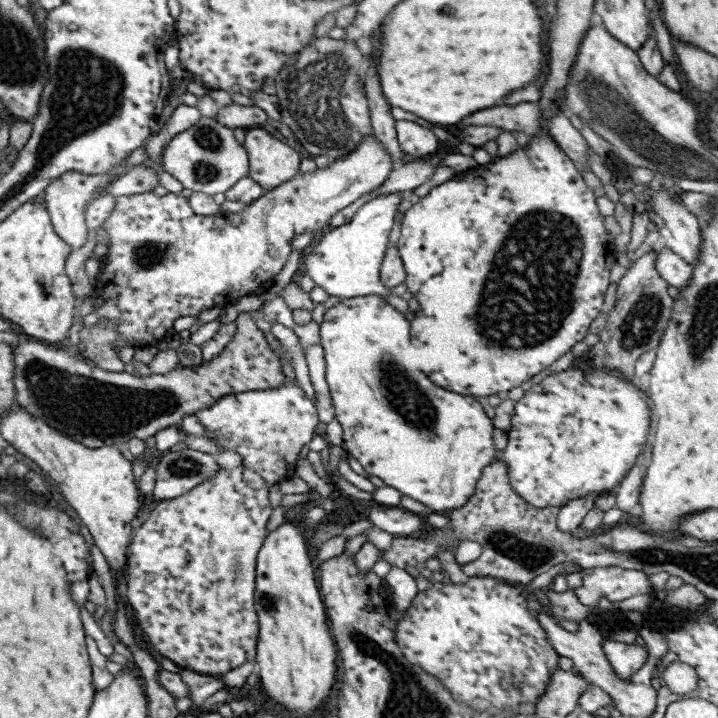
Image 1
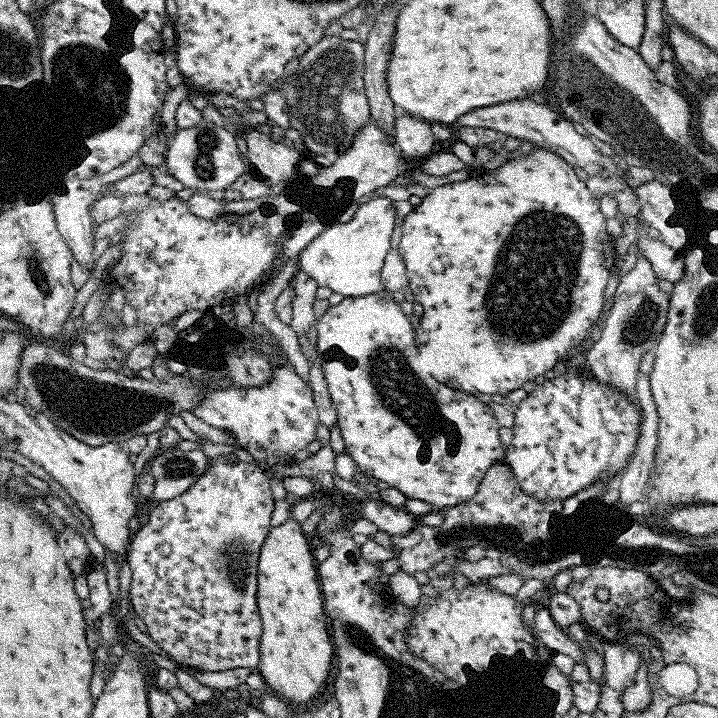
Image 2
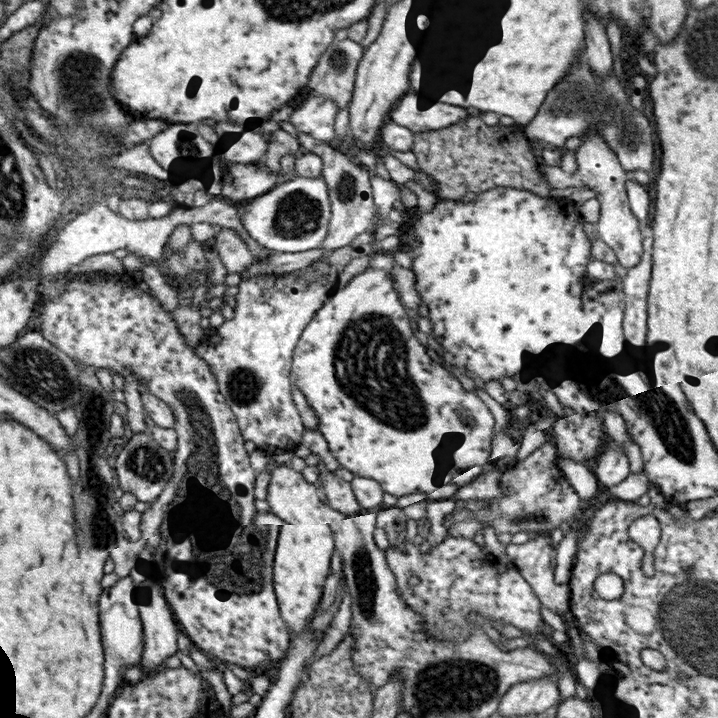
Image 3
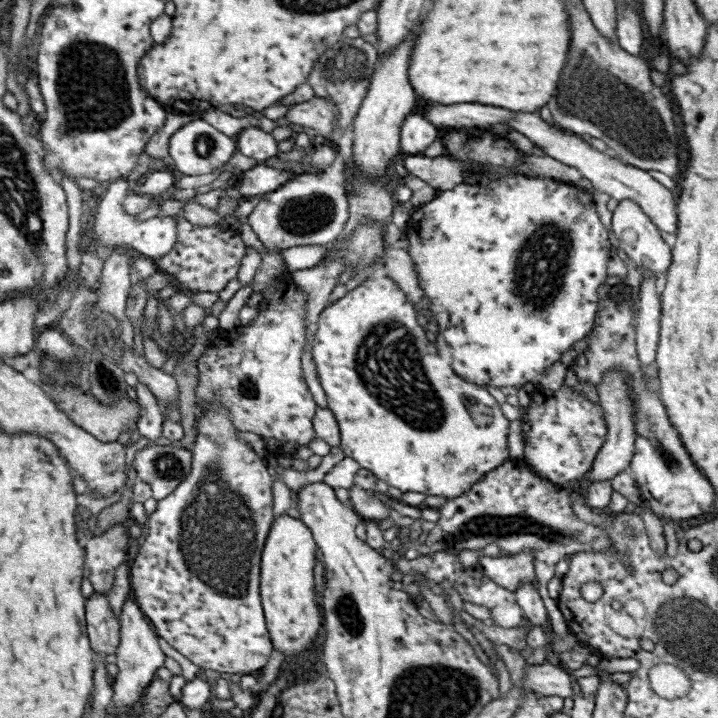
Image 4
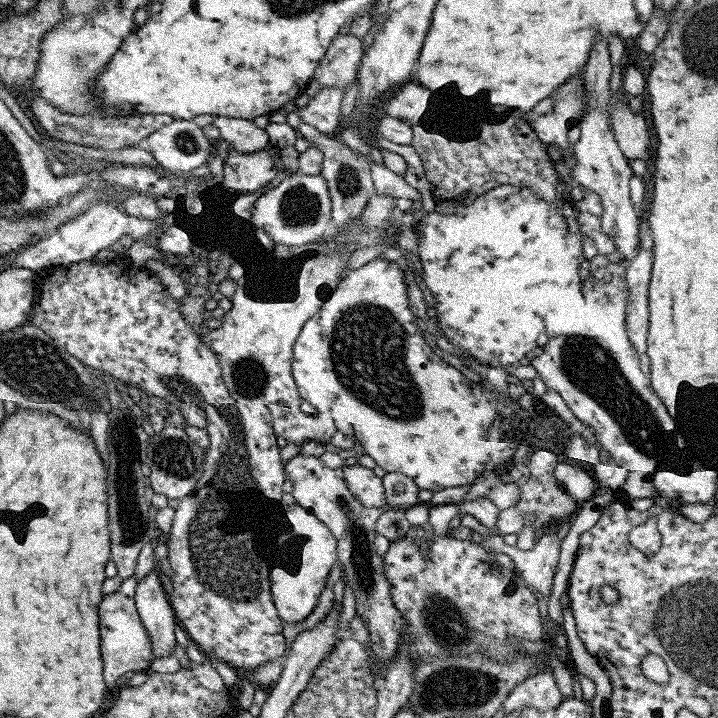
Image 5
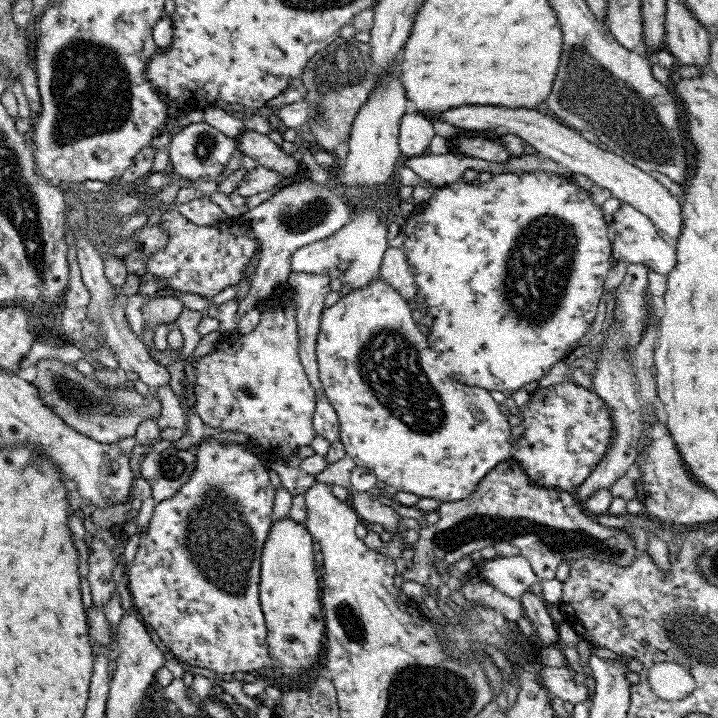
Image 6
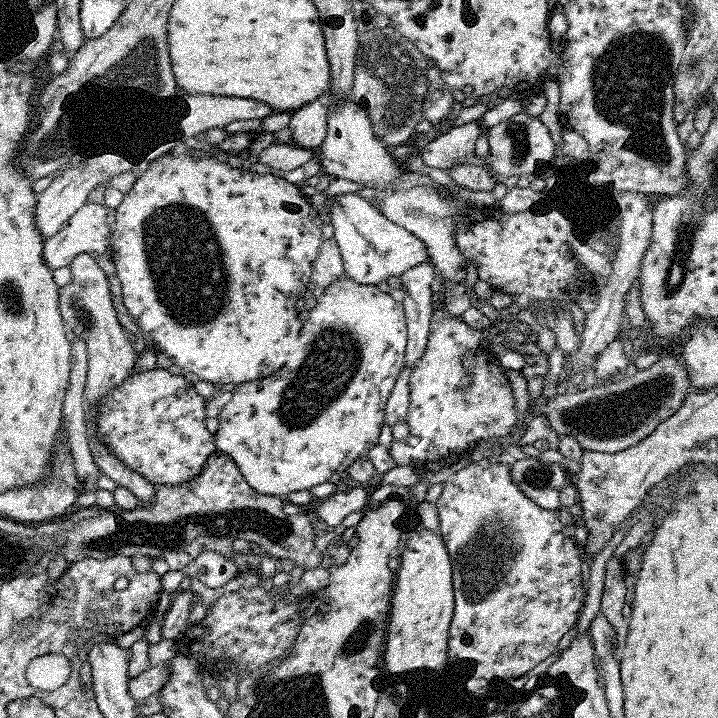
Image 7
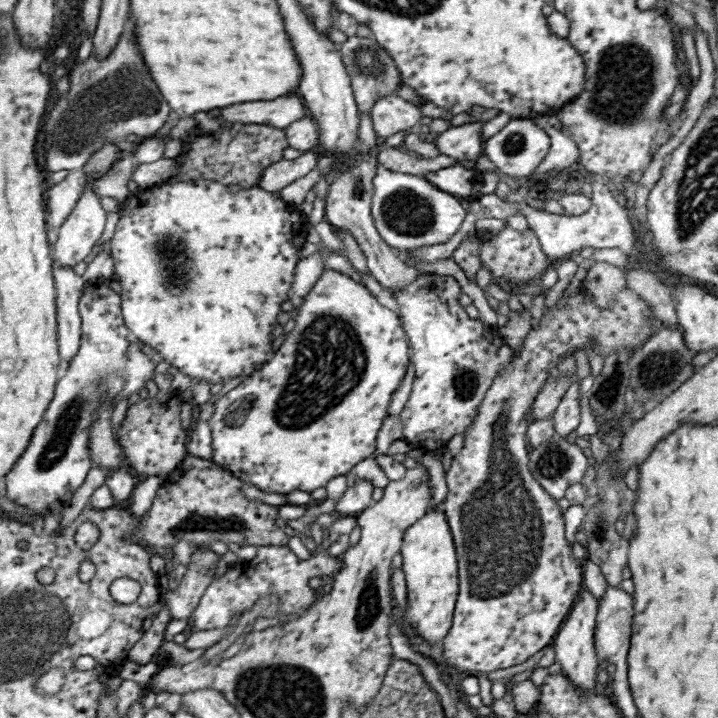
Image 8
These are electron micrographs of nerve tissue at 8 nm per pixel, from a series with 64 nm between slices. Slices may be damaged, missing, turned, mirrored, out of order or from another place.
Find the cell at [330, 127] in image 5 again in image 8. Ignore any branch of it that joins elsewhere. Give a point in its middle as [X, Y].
[391, 115]

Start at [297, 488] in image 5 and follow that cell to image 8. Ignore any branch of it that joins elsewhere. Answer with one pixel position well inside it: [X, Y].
[293, 680]

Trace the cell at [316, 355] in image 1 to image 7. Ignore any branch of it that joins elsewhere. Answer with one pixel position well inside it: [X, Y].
[397, 407]

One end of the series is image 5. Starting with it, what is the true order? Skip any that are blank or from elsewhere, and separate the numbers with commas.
5, 3, 8, 4, 6, 7, 2, 1

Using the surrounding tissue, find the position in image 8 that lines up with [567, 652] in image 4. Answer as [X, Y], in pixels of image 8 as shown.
[150, 652]

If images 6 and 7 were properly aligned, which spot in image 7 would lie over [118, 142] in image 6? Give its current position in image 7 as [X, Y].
[604, 133]

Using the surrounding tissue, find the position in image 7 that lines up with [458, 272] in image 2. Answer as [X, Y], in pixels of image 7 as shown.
[264, 263]

